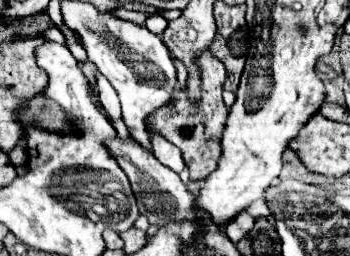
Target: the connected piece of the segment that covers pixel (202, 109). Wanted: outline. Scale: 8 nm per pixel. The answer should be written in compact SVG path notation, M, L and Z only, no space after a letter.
M205 52L199 60L201 64L201 78L203 78L203 94L201 102L191 104L185 90L175 90L175 106L173 108L161 108L157 114L147 118L147 126L157 130L161 136L165 136L169 142L173 142L185 156L185 164L191 170L191 180L207 178L221 158L221 132L225 130L225 120L229 116L229 108L225 106L221 94L223 94L223 82L227 78L225 66L211 56L211 52Z

